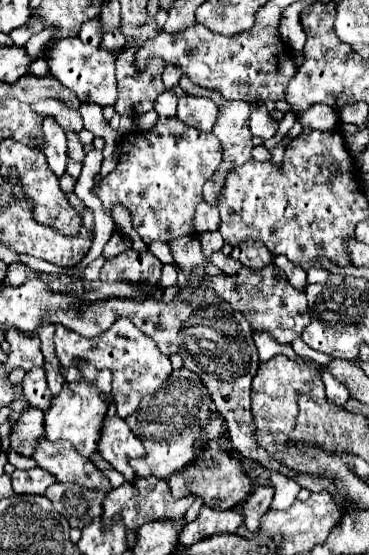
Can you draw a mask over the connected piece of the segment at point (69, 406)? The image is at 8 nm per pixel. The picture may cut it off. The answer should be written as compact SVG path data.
M102 369L94 381L86 381L86 379L64 381L62 391L56 397L52 397L50 409L44 413L46 439L50 439L50 441L66 439L74 445L76 451L80 451L80 455L90 457L98 447L104 415L108 411L108 405L112 403L110 381L112 381L112 375L108 369Z

